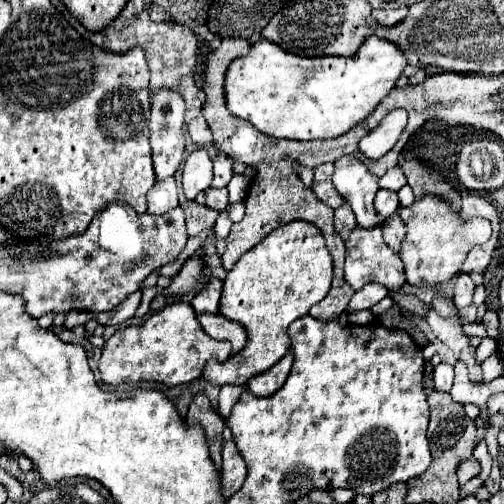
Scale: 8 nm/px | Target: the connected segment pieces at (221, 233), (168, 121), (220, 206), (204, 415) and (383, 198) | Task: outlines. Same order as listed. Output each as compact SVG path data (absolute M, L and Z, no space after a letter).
M224 211L224 213L220 213L218 215L218 219L216 219L216 237L218 239L224 239L228 233L230 233L230 227L232 227L232 221L228 219L228 213Z
M160 89L152 95L152 117L150 117L150 145L152 145L152 159L154 159L154 171L156 179L166 179L176 173L182 153L184 153L184 99L180 93L172 89Z
M208 187L204 191L200 191L200 195L196 195L196 201L202 203L202 205L208 205L216 211L224 211L228 207L228 189L214 189L214 187Z
M200 393L200 395L194 395L186 419L188 419L188 423L200 423L204 427L206 441L210 447L210 457L212 457L216 469L220 469L222 467L220 449L224 443L222 429L226 427L226 421L222 419L222 415L210 405L210 399L204 393Z
M380 189L376 199L374 199L374 207L376 207L376 215L380 215L380 219L388 219L398 207L398 195L394 191L388 191L388 189Z

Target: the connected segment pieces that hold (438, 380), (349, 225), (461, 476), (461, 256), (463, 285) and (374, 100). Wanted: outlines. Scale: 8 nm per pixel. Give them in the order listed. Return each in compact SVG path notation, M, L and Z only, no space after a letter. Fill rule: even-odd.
M440 363L434 367L434 387L438 391L450 391L454 379L454 367L448 363Z
M342 203L342 205L334 211L334 227L336 227L336 231L340 233L342 239L348 239L348 233L356 227L354 223L356 223L356 219L354 219L352 209L348 207L348 203Z
M468 459L468 461L464 461L462 465L460 465L460 469L458 469L458 485L462 487L462 485L466 485L472 477L476 477L480 473L480 465L478 465L478 461L474 461L474 459Z
M426 195L414 201L412 207L400 207L400 219L406 225L406 237L400 247L400 259L404 263L406 283L410 287L442 287L456 277L466 259L466 251L472 245L490 239L490 223L486 219L462 219L454 215L452 207L438 197Z
M460 273L458 279L456 279L456 285L454 285L454 303L456 303L456 309L462 311L466 309L468 305L472 305L472 295L474 295L474 283L470 279L468 273Z
M376 35L368 37L354 57L296 57L282 51L278 45L260 39L252 45L250 53L232 61L226 71L226 105L232 115L250 121L264 135L280 139L334 139L362 123L378 103L396 87L398 77L404 73L408 61L400 47Z

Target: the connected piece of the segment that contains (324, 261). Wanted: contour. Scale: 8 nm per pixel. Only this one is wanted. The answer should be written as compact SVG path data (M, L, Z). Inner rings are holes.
M296 221L274 229L264 237L264 241L244 253L224 279L220 313L246 327L248 345L240 355L234 355L224 363L208 363L202 377L212 385L242 385L248 383L250 377L270 369L290 349L286 333L288 325L308 315L310 307L326 297L330 283L332 257L318 227Z

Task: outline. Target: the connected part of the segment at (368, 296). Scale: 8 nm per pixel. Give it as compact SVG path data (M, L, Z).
M378 283L372 285L364 285L360 291L356 291L348 303L348 313L356 313L362 309L370 309L372 305L376 305L380 299L384 299L388 295L388 291L384 287L380 287Z

